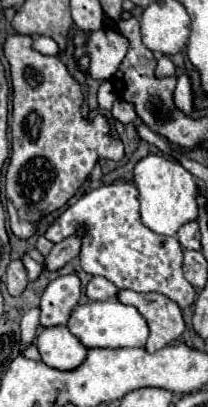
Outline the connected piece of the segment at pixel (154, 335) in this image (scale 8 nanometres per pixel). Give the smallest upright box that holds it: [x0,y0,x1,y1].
[118,291,184,353]

